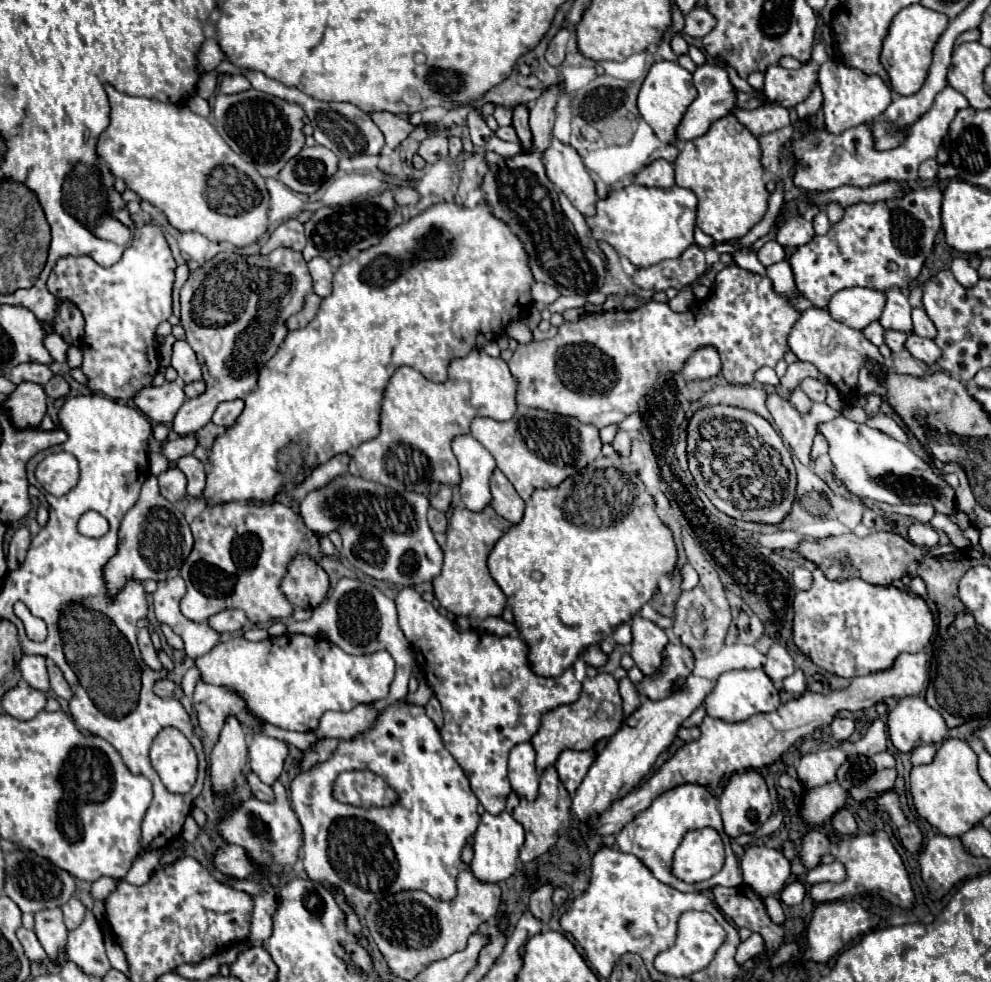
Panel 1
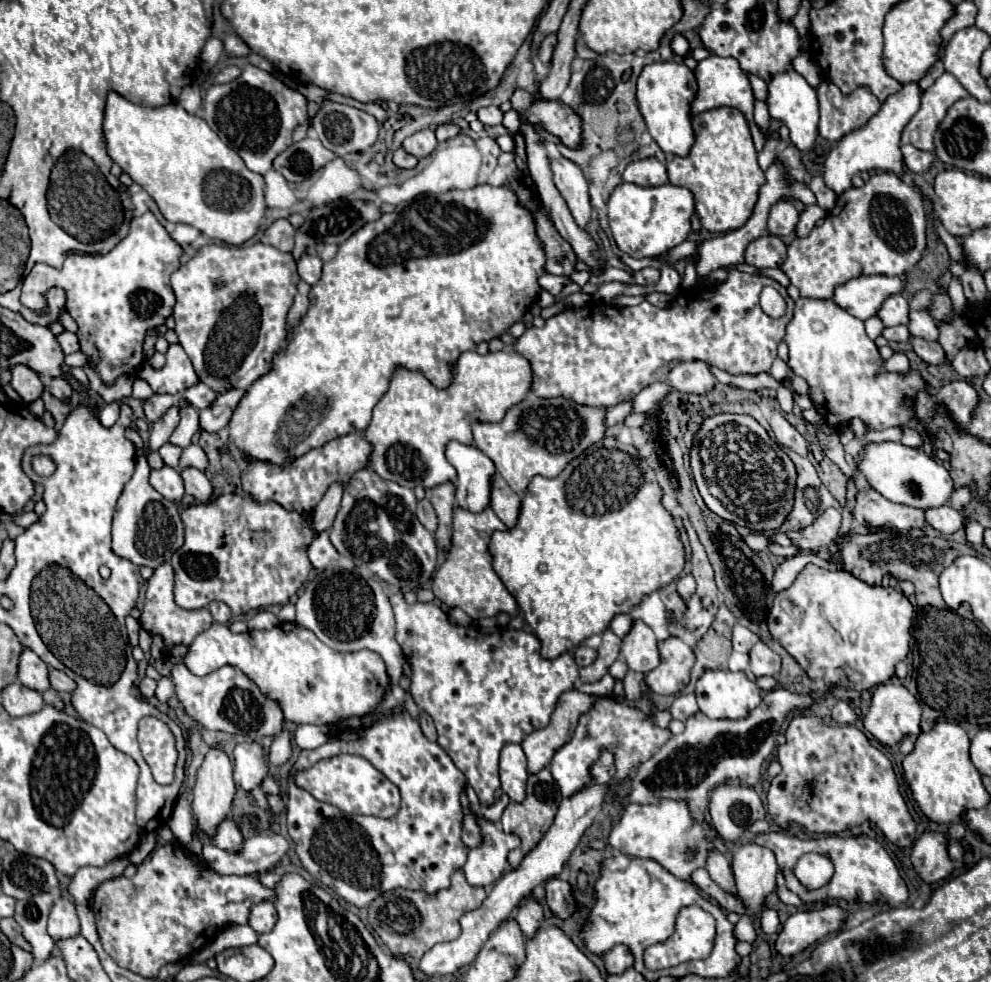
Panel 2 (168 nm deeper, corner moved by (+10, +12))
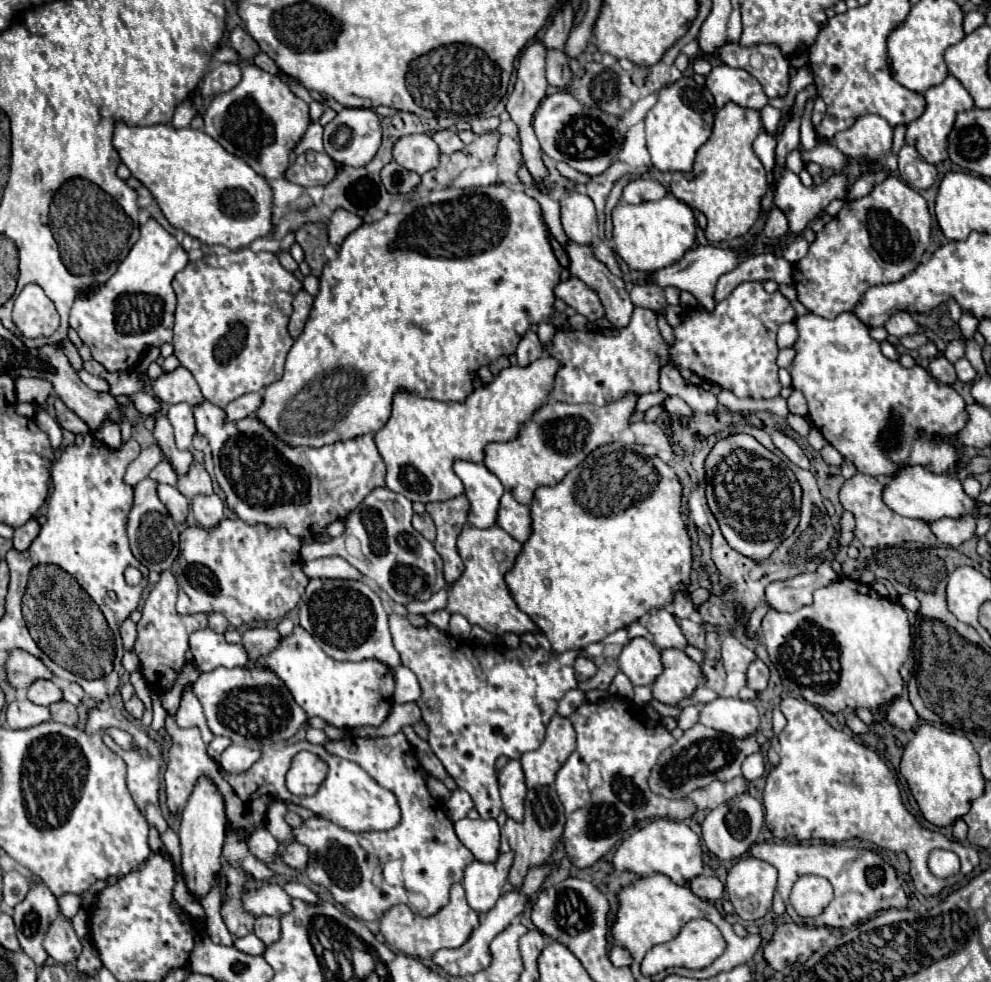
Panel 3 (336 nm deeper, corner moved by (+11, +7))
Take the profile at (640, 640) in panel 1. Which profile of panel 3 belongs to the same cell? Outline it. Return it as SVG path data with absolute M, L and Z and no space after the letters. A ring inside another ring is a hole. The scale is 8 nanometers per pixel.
M635 637L623 647L619 667L633 685L651 685L663 671L659 649L645 637Z

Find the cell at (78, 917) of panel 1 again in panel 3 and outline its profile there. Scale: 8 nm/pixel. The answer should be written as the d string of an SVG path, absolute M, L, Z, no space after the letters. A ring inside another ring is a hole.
M57 917L43 941L45 951L49 957L53 957L57 963L75 963L81 955L81 941L75 935L75 929L67 917Z

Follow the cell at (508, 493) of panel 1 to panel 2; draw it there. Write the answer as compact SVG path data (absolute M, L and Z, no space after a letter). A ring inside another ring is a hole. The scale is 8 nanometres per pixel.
M494 474L490 508L498 514L498 518L500 518L508 528L514 528L514 524L518 522L520 504L522 504L522 498L516 496L516 494L510 490L510 486L506 484L506 480L504 480L500 474Z

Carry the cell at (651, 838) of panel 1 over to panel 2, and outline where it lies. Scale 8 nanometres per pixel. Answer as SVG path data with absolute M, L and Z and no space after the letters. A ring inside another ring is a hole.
M662 800L658 806L628 804L620 822L612 828L610 846L618 852L636 858L650 858L660 862L668 872L680 880L690 880L690 874L706 866L706 854L710 850L708 824L698 824L690 818L686 802ZM692 850L692 856L690 856Z

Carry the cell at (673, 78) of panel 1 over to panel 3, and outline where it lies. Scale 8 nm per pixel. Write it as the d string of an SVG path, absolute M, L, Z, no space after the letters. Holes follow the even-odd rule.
M681 77L679 81L665 85L657 103L649 109L645 117L645 133L647 133L647 149L651 153L651 161L659 171L689 171L693 167L693 159L697 149L709 139L713 127L713 95L699 87L691 77Z

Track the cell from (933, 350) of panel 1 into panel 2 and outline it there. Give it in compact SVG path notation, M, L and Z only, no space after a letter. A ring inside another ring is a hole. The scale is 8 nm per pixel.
M910 338L910 344L912 344L914 352L916 352L926 364L936 364L936 366L948 364L946 352L944 352L944 348L942 348L938 342L926 342L926 340L922 340L922 338Z

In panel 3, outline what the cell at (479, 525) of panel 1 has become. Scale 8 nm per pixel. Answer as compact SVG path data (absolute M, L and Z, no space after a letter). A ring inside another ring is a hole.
M465 525L457 539L459 555L465 563L465 571L461 577L447 589L447 611L449 613L461 613L471 625L479 625L485 631L493 635L503 635L507 631L511 633L537 633L537 625L517 607L513 601L503 577L513 567L517 553L521 551L521 543L515 541L507 531L503 531L499 525L477 529L473 525Z

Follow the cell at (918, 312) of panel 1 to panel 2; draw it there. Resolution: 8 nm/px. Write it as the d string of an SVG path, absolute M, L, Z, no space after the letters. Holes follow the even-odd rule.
M910 310L910 334L912 336L918 336L918 338L924 338L924 340L936 340L938 338L938 326L934 324L932 316L924 310Z

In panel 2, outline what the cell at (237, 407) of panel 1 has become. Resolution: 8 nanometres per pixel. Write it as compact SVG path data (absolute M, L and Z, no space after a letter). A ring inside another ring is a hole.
M228 390L226 394L220 394L212 406L200 412L200 430L214 434L226 428L244 394L246 390Z

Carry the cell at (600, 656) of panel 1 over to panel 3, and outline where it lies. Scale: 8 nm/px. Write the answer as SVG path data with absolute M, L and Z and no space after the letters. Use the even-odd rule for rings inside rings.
M577 657L573 667L575 667L575 675L577 675L579 681L585 681L585 679L593 677L595 671L597 671L597 665L591 659L587 659L587 657Z

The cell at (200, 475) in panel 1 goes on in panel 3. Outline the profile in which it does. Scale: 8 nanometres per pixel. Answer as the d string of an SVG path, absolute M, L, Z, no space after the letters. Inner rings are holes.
M211 493L211 495L193 497L191 509L193 509L193 515L201 527L215 527L223 519L225 505L219 499L219 495Z

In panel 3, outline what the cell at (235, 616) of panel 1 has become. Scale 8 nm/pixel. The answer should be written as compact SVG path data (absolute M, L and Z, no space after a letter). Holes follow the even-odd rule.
M209 613L209 629L217 631L217 633L225 633L227 627L229 627L229 623L227 623L225 615L221 615L221 613Z

